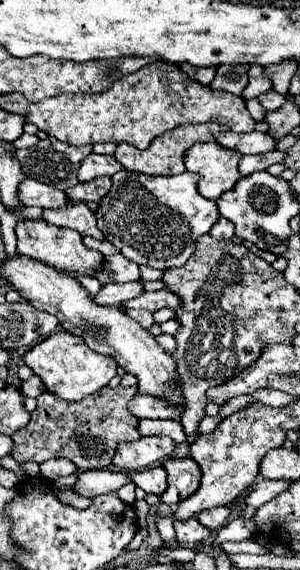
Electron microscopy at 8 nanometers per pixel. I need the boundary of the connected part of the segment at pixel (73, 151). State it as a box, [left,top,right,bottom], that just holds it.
[16,136,92,190]

